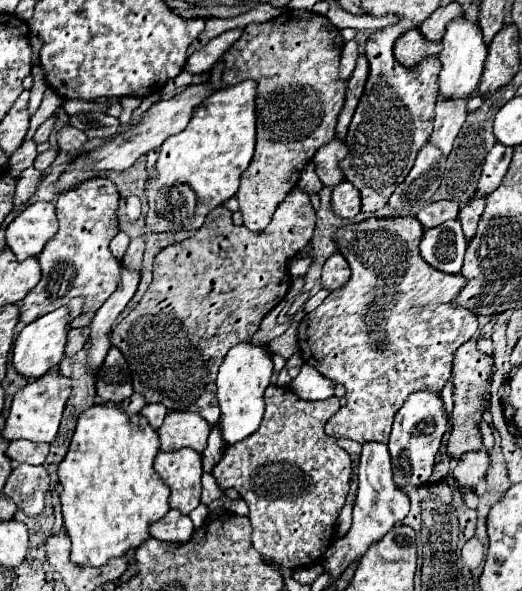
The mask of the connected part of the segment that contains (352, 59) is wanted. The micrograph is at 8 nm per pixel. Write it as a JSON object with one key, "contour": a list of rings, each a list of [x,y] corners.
{"contour":[[[354,39],[345,42],[343,45],[339,66],[339,75],[343,80],[349,79],[356,66],[359,55],[358,46],[358,43]]]}

